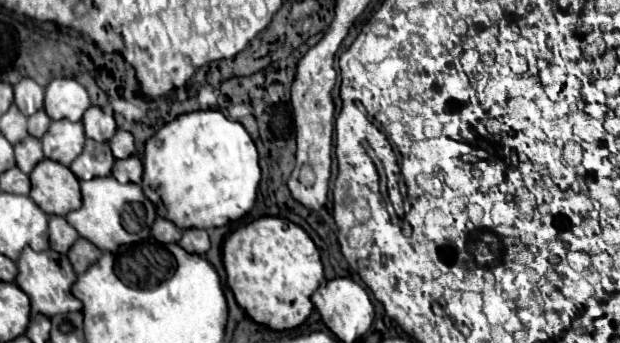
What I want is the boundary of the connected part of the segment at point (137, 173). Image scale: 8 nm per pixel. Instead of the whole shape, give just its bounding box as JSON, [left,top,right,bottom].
[112,156,142,184]

